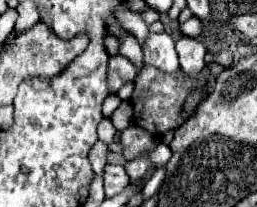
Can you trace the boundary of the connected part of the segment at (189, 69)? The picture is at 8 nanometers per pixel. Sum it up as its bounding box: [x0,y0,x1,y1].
[176,37,206,75]

